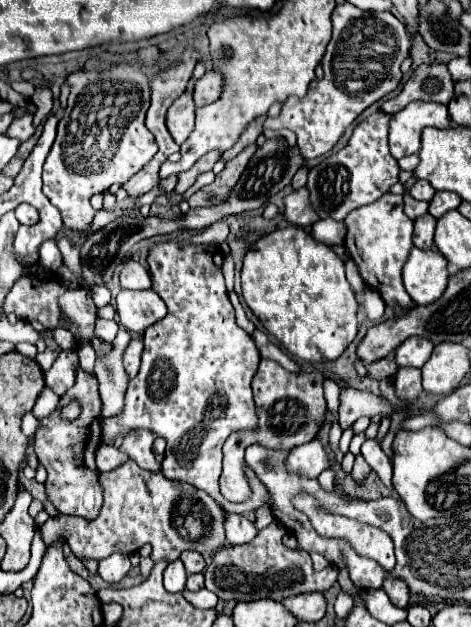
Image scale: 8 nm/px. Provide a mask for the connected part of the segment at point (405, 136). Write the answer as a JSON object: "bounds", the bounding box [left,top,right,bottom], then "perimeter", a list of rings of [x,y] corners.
{"bounds":[389,102,451,160],"perimeter":[[[411,102],[389,120],[391,154],[399,160],[419,152],[421,130],[427,126],[447,128],[451,122],[447,106],[435,102]]]}

